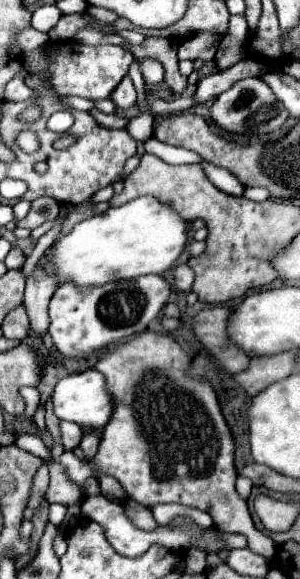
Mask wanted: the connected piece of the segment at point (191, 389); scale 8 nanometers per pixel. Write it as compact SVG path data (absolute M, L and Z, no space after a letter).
M142 331L136 339L108 351L98 363L96 369L106 377L106 387L112 397L112 417L104 427L100 449L92 463L84 463L74 457L72 451L64 451L58 459L52 457L40 436L21 434L16 444L23 450L43 460L60 461L70 479L84 487L88 477L94 477L94 469L102 469L104 473L118 479L126 495L138 501L144 507L152 507L156 503L182 503L188 507L196 507L206 511L214 519L214 527L222 533L238 533L248 541L248 549L262 555L268 561L275 556L277 548L274 542L252 523L247 501L236 493L236 469L234 469L234 439L230 429L220 413L220 405L216 393L208 381L202 377L190 377L188 369L192 367L192 357L170 337L152 331Z

